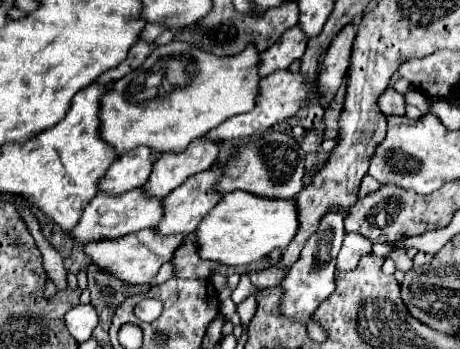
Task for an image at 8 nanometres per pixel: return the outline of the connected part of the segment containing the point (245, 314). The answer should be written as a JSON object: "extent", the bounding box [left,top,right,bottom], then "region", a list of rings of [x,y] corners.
{"extent":[238,296,256,330],"region":[[[248,296],[244,302],[238,304],[238,316],[240,316],[240,322],[242,322],[242,330],[248,328],[248,322],[252,320],[252,316],[256,314],[256,296]]]}

